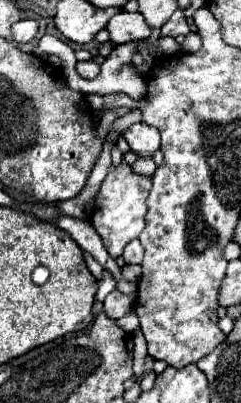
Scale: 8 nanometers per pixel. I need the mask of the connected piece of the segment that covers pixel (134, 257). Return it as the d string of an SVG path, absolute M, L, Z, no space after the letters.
M132 240L132 242L124 248L122 258L124 258L128 264L140 264L142 258L144 258L144 248L142 248L140 240Z

